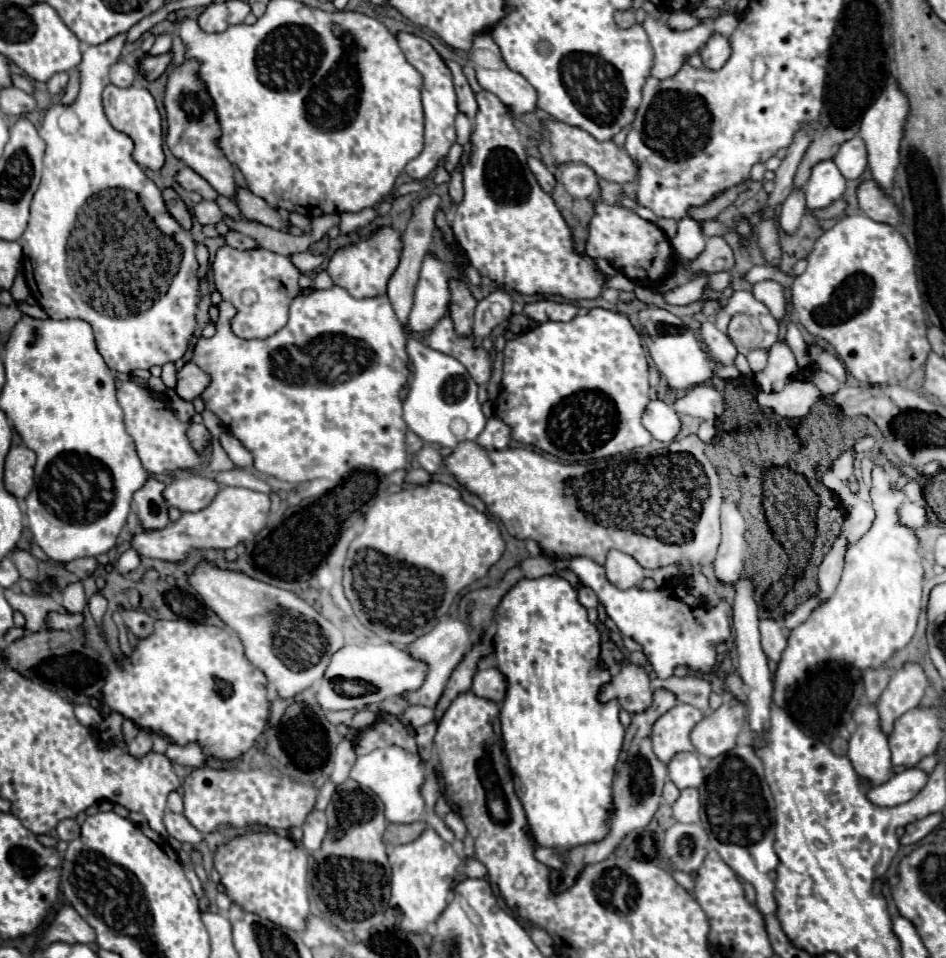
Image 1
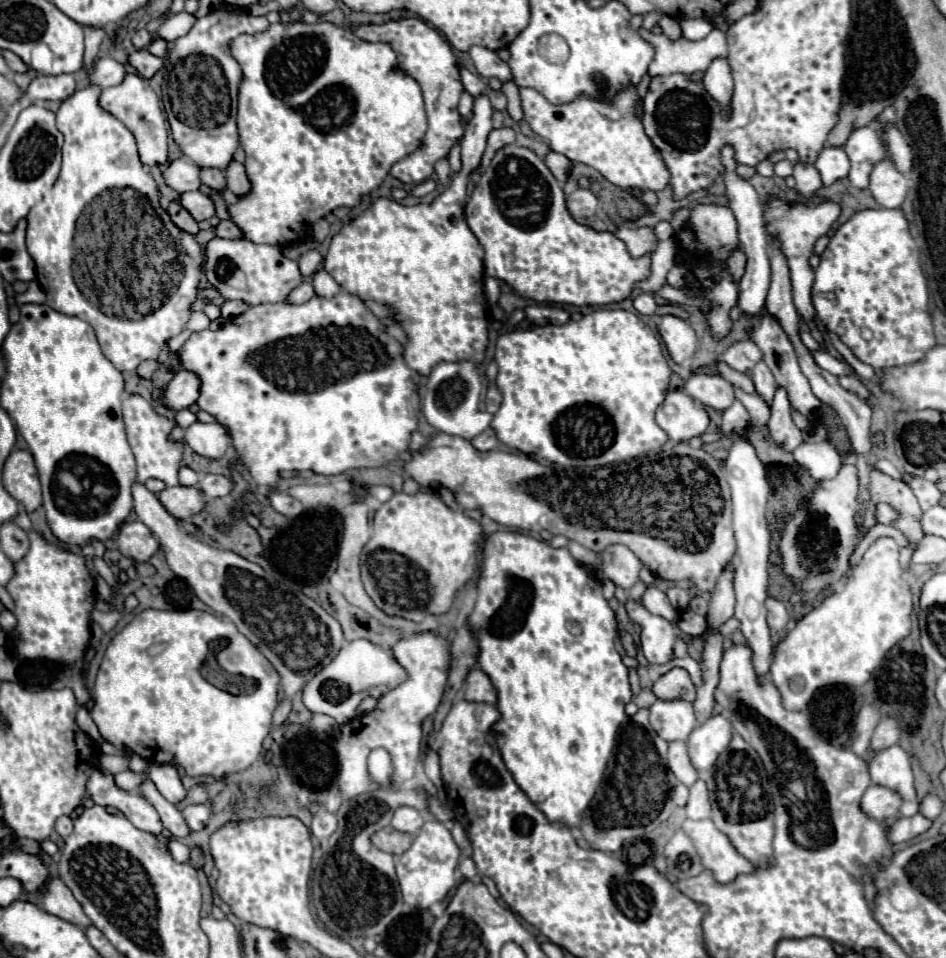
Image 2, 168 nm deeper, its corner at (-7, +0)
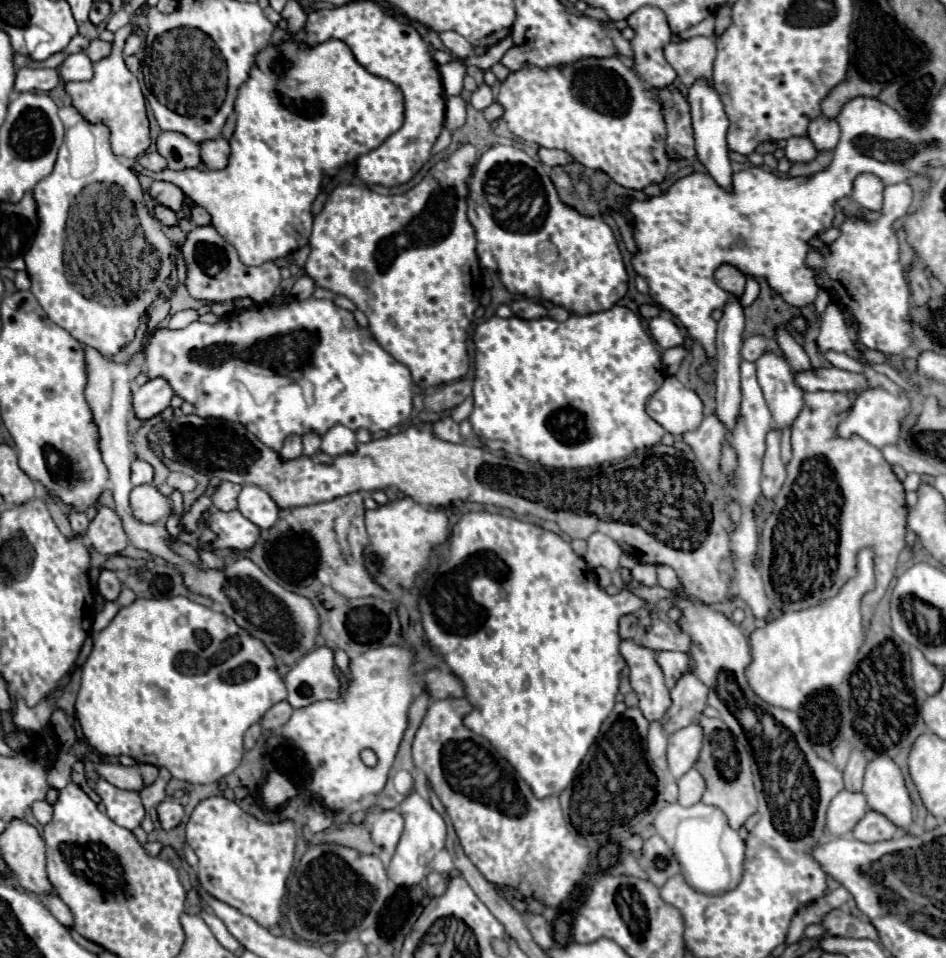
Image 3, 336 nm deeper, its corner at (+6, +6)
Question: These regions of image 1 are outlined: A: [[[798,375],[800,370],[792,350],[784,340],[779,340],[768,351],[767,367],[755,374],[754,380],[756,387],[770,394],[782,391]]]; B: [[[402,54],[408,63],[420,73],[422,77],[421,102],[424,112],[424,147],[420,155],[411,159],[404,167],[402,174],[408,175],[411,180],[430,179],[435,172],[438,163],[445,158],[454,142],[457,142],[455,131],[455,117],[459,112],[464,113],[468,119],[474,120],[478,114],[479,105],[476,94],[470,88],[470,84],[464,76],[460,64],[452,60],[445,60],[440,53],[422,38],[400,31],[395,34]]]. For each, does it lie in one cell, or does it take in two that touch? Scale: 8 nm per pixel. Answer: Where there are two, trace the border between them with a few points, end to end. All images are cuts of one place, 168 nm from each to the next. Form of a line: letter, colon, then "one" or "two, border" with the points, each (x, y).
A: one
B: two, border (445, 60), (444, 62), (451, 72), (456, 106), (459, 111)

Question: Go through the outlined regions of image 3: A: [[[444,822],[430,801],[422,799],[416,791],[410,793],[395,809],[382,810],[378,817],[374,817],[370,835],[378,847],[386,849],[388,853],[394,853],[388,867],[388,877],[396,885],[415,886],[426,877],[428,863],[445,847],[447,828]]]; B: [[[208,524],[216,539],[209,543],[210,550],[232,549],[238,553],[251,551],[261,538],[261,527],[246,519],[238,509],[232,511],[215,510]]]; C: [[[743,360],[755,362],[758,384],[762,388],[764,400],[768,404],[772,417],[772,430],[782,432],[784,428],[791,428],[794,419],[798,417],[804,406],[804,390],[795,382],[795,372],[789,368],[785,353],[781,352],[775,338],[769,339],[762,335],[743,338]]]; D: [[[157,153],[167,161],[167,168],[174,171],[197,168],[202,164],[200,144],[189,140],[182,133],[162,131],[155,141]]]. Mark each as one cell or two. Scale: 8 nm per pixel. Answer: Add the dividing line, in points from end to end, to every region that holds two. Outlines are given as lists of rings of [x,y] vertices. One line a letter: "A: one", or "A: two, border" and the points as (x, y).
A: two, border (394, 810), (403, 818), (403, 828), (394, 853)
B: one
C: two, border (784, 358), (770, 350), (766, 350), (754, 361)
D: one

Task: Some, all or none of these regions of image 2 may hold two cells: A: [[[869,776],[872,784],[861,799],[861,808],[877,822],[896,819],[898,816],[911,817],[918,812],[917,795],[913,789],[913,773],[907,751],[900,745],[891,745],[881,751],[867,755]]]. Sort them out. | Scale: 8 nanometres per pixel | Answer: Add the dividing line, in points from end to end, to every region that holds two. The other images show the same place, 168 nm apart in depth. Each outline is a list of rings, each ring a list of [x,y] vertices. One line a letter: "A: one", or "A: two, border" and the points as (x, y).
A: two, border (872, 784), (887, 786), (901, 797), (900, 815)

